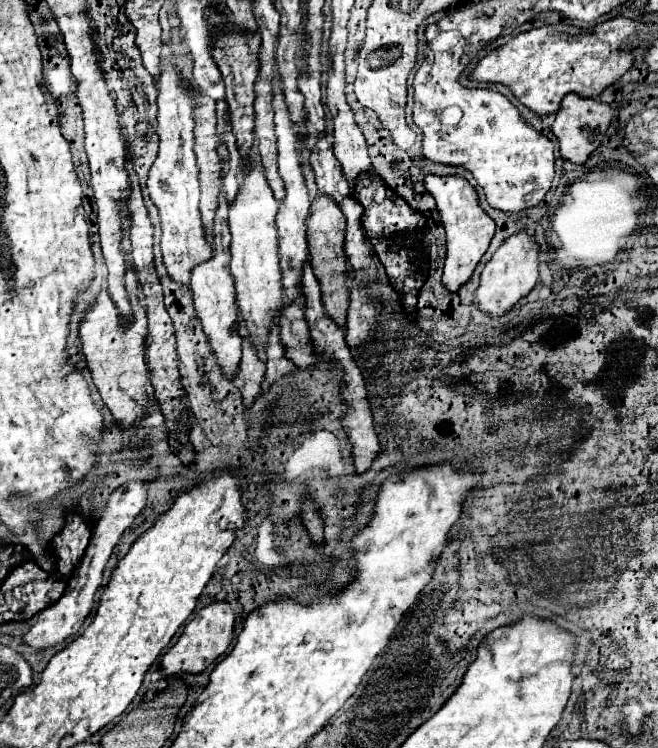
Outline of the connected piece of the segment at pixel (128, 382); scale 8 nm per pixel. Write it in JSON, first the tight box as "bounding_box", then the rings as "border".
{"bounding_box":[79,264,153,426],"border":[[[129,264],[125,274],[125,286],[127,286],[127,294],[131,294],[131,302],[135,302],[135,322],[131,322],[131,326],[123,330],[123,322],[119,322],[119,310],[115,310],[115,302],[111,302],[107,290],[101,290],[95,296],[91,308],[83,314],[83,320],[79,324],[79,336],[83,344],[83,354],[87,358],[87,366],[91,370],[93,384],[97,386],[103,402],[109,406],[111,414],[123,426],[131,426],[141,418],[145,400],[153,390],[149,386],[149,368],[145,366],[143,360],[147,318],[145,318],[145,308],[141,306],[137,294],[137,276]]]}

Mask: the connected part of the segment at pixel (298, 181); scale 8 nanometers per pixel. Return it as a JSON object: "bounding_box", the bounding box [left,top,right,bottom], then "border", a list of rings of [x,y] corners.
{"bounding_box":[273,78,311,300],"border":[[[273,78],[273,110],[275,110],[275,134],[277,134],[277,148],[279,148],[279,176],[283,178],[285,184],[285,196],[279,202],[279,212],[277,212],[277,232],[279,232],[279,258],[281,258],[281,272],[283,272],[283,286],[285,286],[285,300],[293,300],[297,290],[295,284],[301,282],[301,266],[303,262],[309,260],[309,250],[307,250],[307,238],[305,238],[305,218],[309,214],[311,198],[305,188],[305,180],[301,176],[297,152],[295,152],[295,142],[297,142],[297,128],[291,122],[291,114],[285,104],[285,94],[283,94],[283,84],[281,78]]]}

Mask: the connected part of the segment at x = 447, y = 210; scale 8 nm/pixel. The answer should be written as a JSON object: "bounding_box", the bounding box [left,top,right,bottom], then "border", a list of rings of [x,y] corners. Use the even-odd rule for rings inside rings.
{"bounding_box":[423,174,495,290],"border":[[[427,174],[423,184],[425,184],[427,192],[433,194],[441,222],[447,232],[447,258],[445,258],[445,266],[443,266],[443,284],[449,290],[459,290],[459,286],[469,280],[477,262],[481,260],[481,256],[489,248],[489,242],[495,234],[495,222],[479,206],[479,198],[477,198],[475,188],[463,176]]]}

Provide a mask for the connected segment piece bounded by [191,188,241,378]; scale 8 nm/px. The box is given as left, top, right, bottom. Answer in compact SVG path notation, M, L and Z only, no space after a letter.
M221 188L219 194L219 208L215 212L215 224L213 224L213 236L211 236L213 248L211 248L211 258L207 262L201 262L191 270L191 290L193 290L193 300L195 300L195 310L197 316L203 324L205 334L211 340L211 348L219 360L219 366L227 374L227 378L233 378L237 372L235 368L239 366L241 360L241 336L231 334L231 324L237 320L237 306L235 306L235 288L233 288L233 276L229 274L229 226L227 226L227 200L225 192Z

